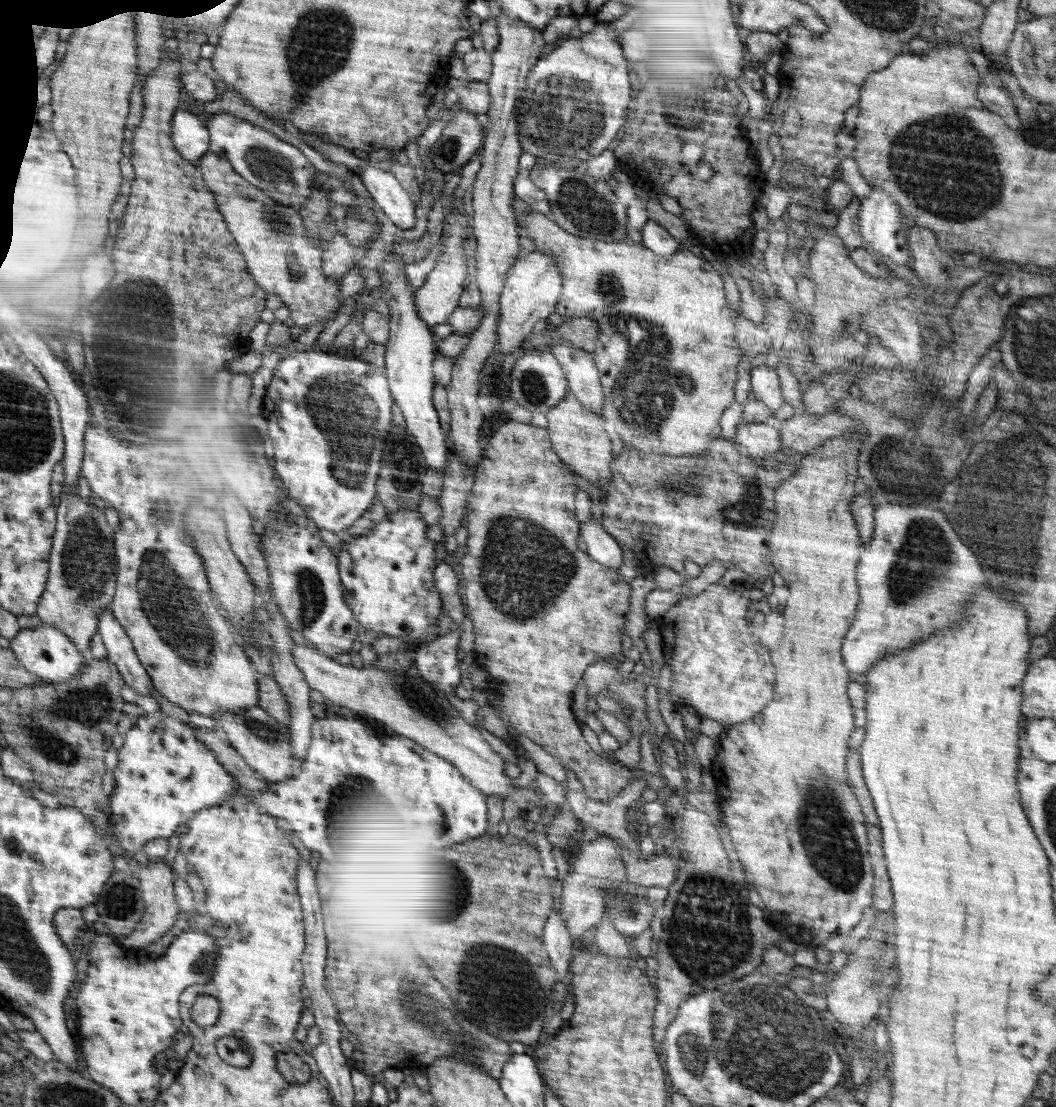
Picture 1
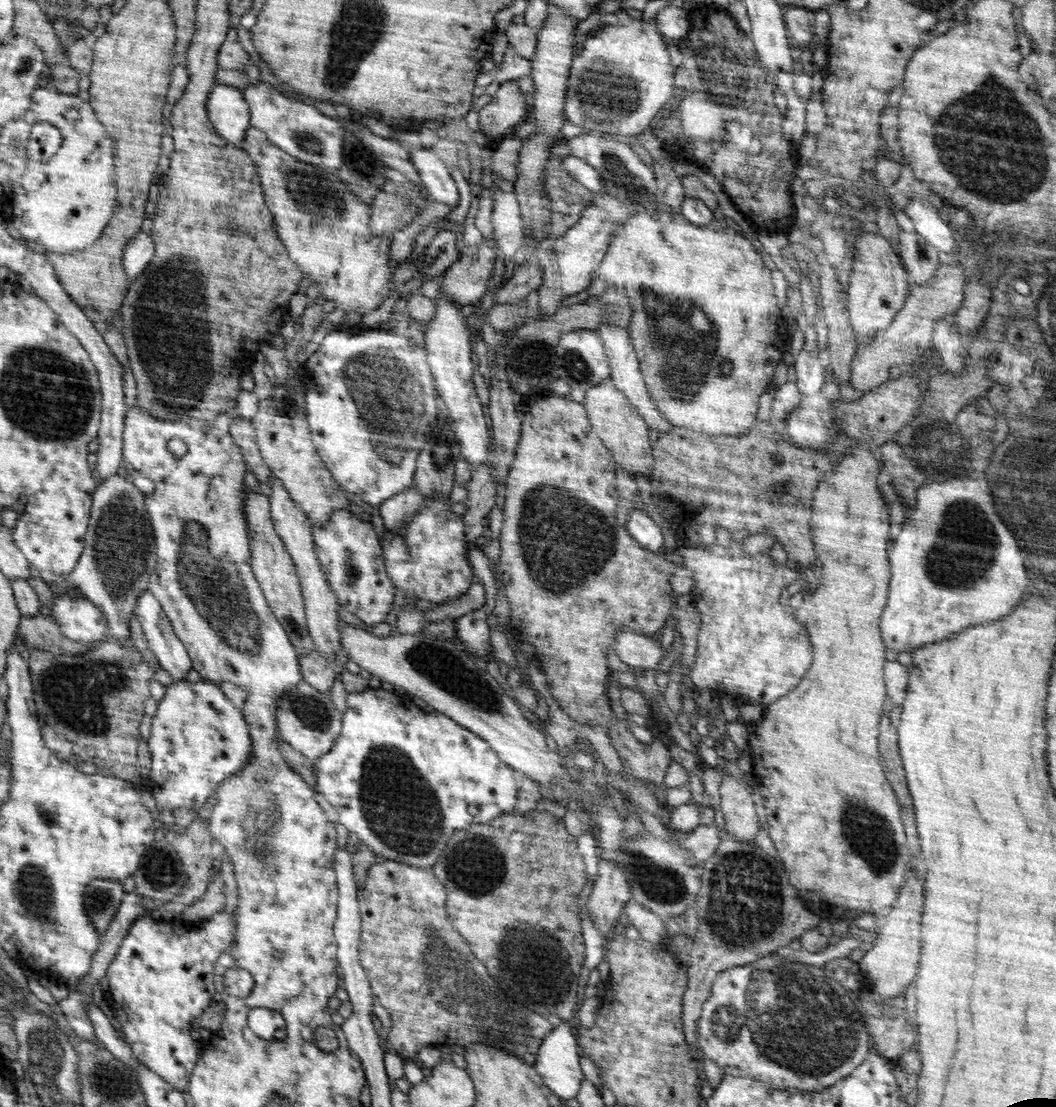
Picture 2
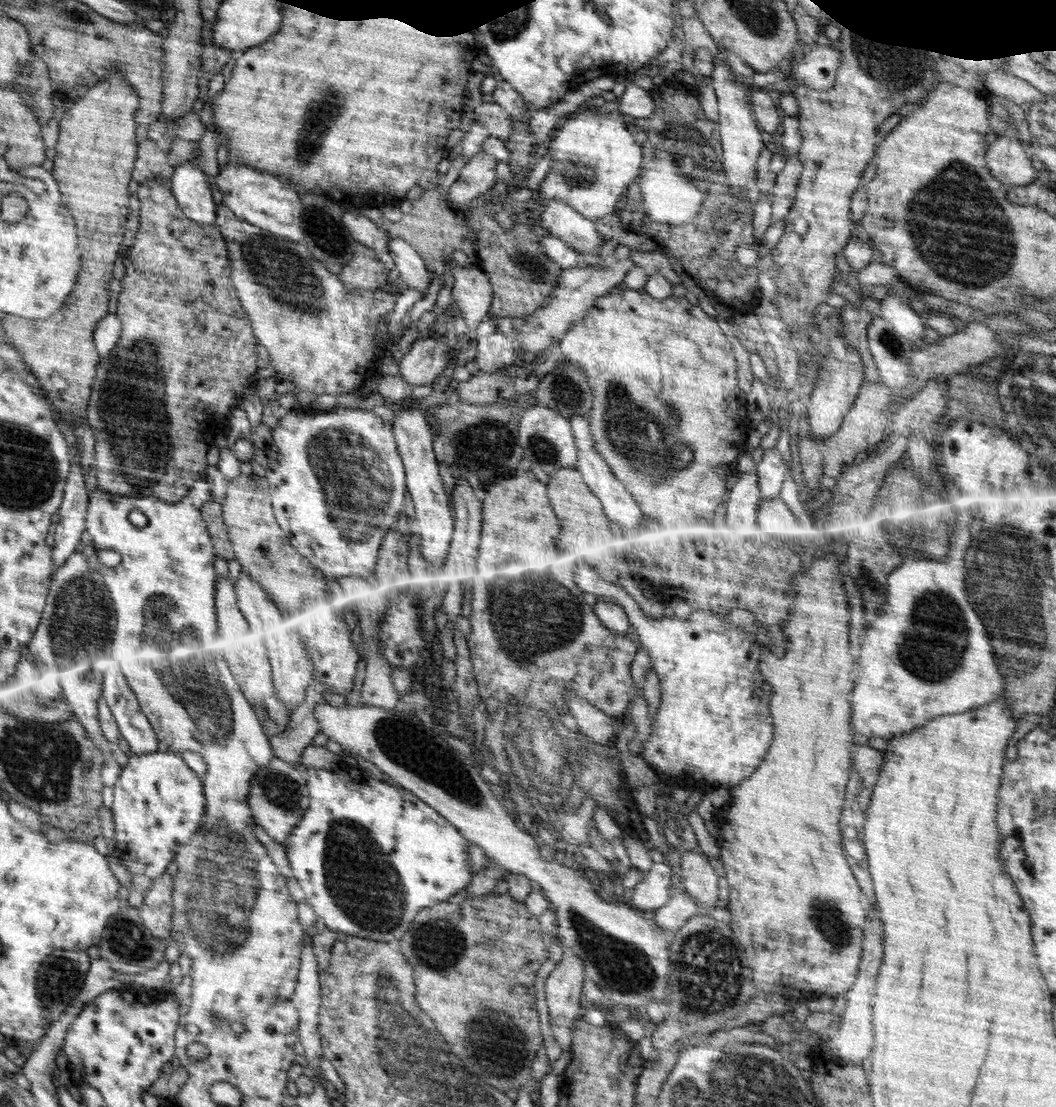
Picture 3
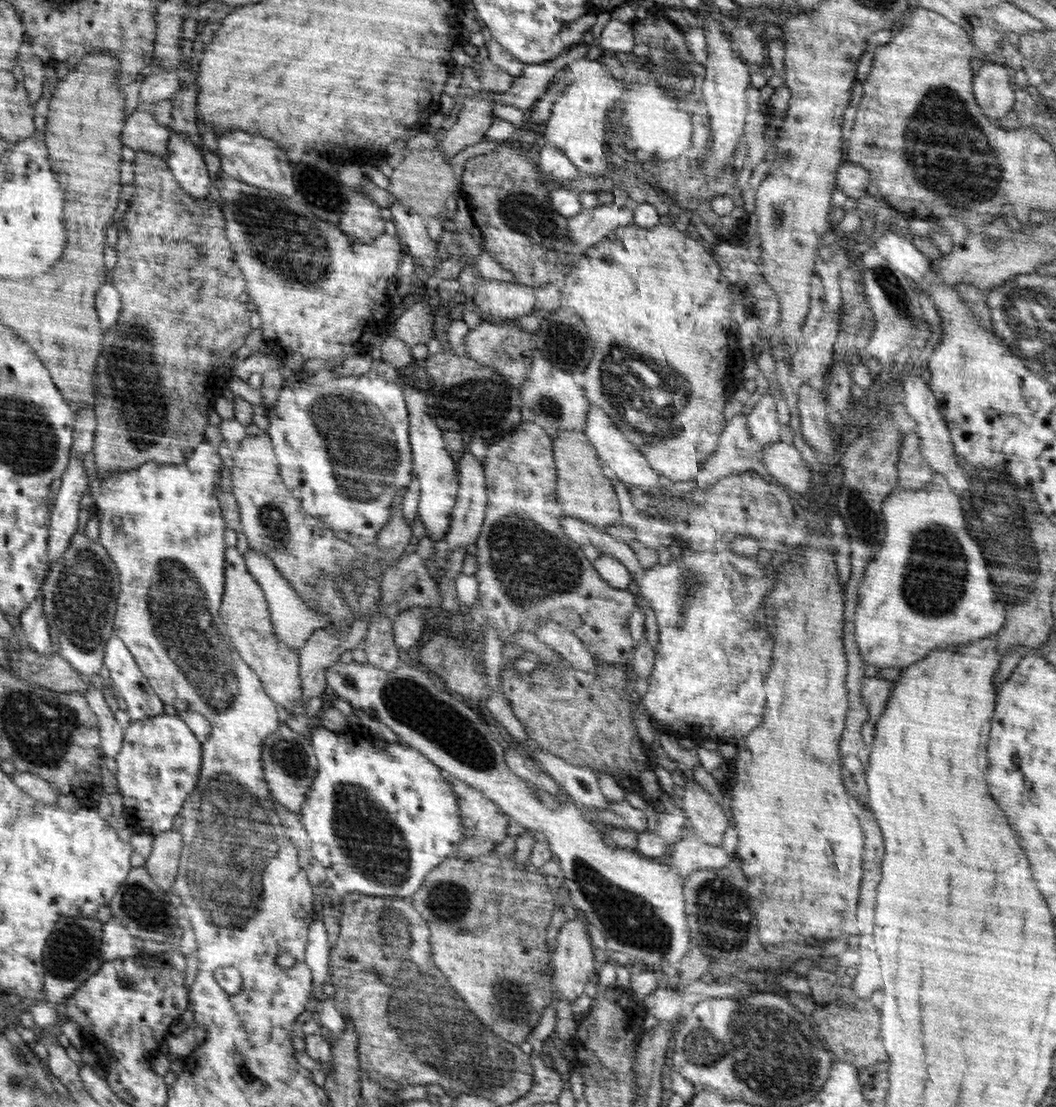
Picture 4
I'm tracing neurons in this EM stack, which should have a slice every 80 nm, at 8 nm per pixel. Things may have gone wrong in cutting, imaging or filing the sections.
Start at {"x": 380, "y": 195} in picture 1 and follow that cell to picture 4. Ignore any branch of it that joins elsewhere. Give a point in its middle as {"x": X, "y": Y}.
{"x": 411, "y": 228}

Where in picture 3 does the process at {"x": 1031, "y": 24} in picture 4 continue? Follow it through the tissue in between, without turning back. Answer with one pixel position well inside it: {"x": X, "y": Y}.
{"x": 1014, "y": 89}

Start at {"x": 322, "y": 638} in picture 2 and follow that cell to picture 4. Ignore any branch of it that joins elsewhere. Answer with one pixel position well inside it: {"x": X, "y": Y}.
{"x": 295, "y": 622}

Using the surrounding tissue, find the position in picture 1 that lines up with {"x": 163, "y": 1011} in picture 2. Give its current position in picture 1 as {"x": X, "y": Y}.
{"x": 131, "y": 1039}

